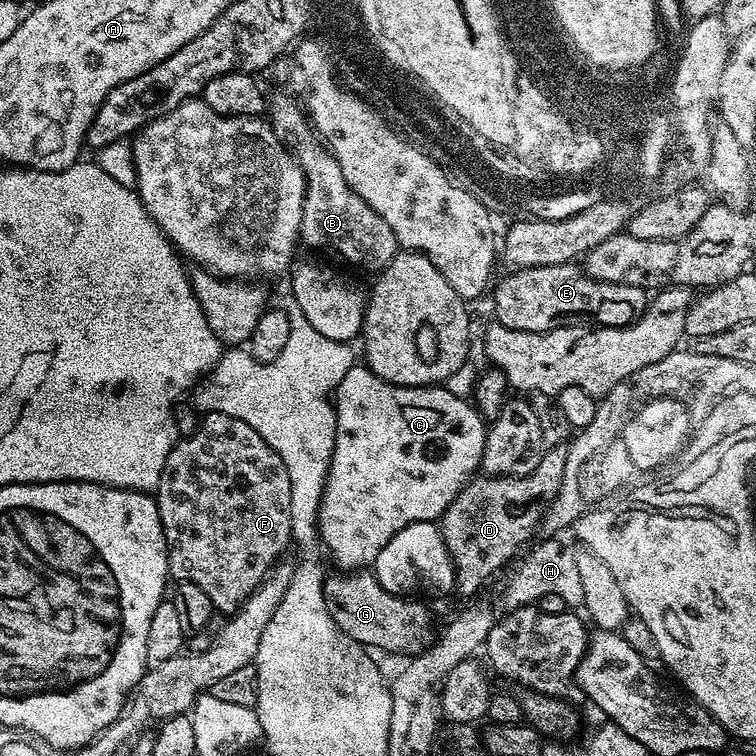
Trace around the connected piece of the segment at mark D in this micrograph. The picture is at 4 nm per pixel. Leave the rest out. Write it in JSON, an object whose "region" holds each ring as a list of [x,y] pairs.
{"region":[[[549,447],[542,462],[525,476],[477,474],[465,484],[438,521],[446,550],[456,567],[455,591],[472,596],[532,535],[545,515],[546,504],[560,495],[567,447]]]}

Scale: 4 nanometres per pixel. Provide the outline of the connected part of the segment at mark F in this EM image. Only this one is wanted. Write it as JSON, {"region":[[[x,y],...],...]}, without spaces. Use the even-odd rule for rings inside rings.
{"region":[[[214,412],[205,415],[205,417],[205,420],[200,424],[200,429],[189,440],[181,439],[166,458],[166,466],[162,470],[158,486],[154,490],[154,499],[158,506],[158,514],[168,547],[168,570],[171,579],[199,586],[206,594],[206,598],[210,598],[213,609],[217,613],[231,614],[244,603],[248,596],[254,594],[256,587],[268,577],[268,573],[283,557],[280,555],[287,550],[288,544],[293,543],[292,527],[290,526],[290,474],[286,474],[286,466],[282,462],[282,458],[278,458],[278,454],[261,438],[258,430],[254,430],[254,426],[246,426],[246,422],[242,422],[238,418],[230,418],[221,412]]]}

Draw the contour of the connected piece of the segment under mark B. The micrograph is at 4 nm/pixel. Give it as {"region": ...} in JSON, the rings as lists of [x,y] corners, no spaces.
{"region":[[[280,100],[273,108],[271,105],[270,116],[271,112],[272,131],[304,171],[304,213],[300,223],[300,240],[324,252],[337,252],[348,264],[369,268],[372,274],[379,273],[396,257],[398,245],[394,230],[390,230],[384,219],[346,182],[342,166],[338,166],[331,152],[318,139],[299,103]]]}

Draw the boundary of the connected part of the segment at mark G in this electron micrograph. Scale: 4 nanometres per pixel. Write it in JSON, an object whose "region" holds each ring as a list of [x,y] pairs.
{"region":[[[352,570],[347,574],[340,574],[344,576],[332,576],[329,575],[327,579],[324,581],[324,597],[326,598],[326,606],[330,610],[330,614],[334,618],[334,622],[340,627],[340,631],[344,633],[344,635],[351,638],[351,640],[355,640],[357,644],[363,644],[367,646],[369,649],[377,650],[376,648],[381,648],[384,652],[408,652],[407,654],[419,654],[423,652],[426,648],[426,641],[424,639],[427,638],[428,632],[424,629],[424,624],[428,624],[432,620],[432,616],[427,612],[426,609],[423,608],[422,605],[419,604],[419,599],[416,598],[405,598],[403,596],[393,596],[390,590],[386,590],[383,586],[378,582],[378,578],[371,571],[368,570]]]}

